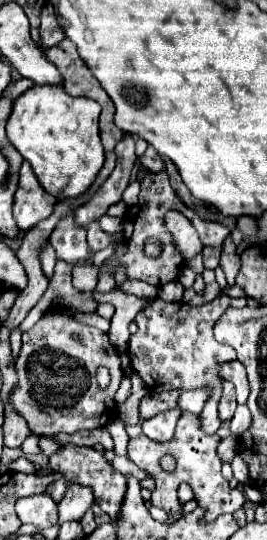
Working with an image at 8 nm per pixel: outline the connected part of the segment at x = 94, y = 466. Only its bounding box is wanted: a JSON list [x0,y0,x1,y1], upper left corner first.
[50,445,126,519]

